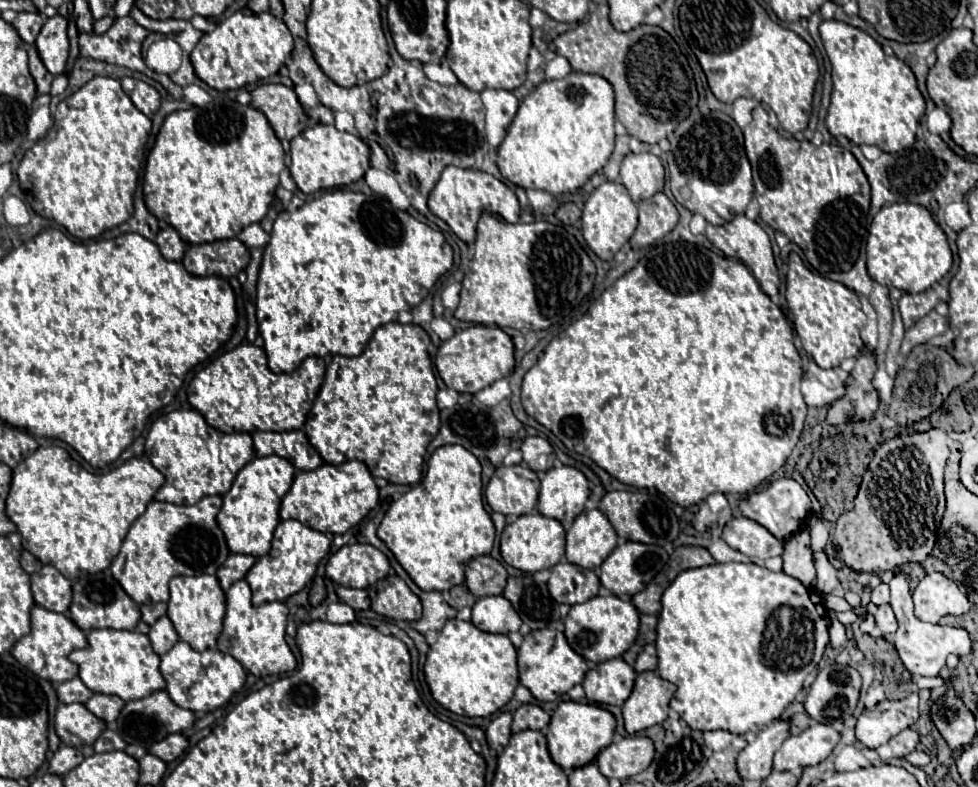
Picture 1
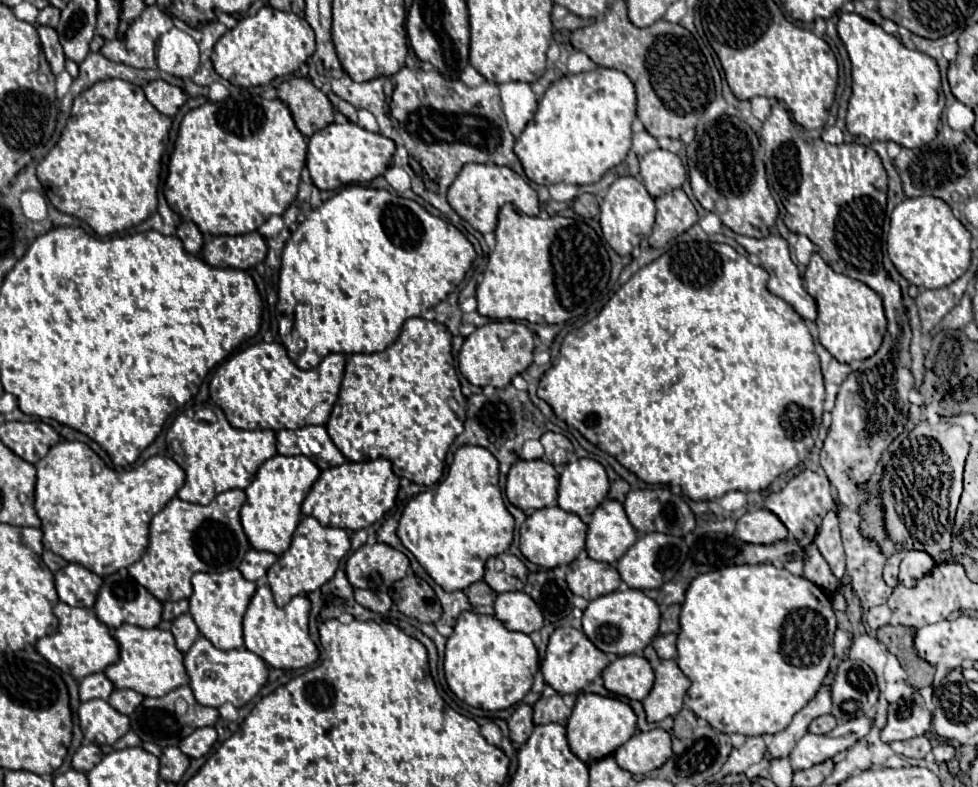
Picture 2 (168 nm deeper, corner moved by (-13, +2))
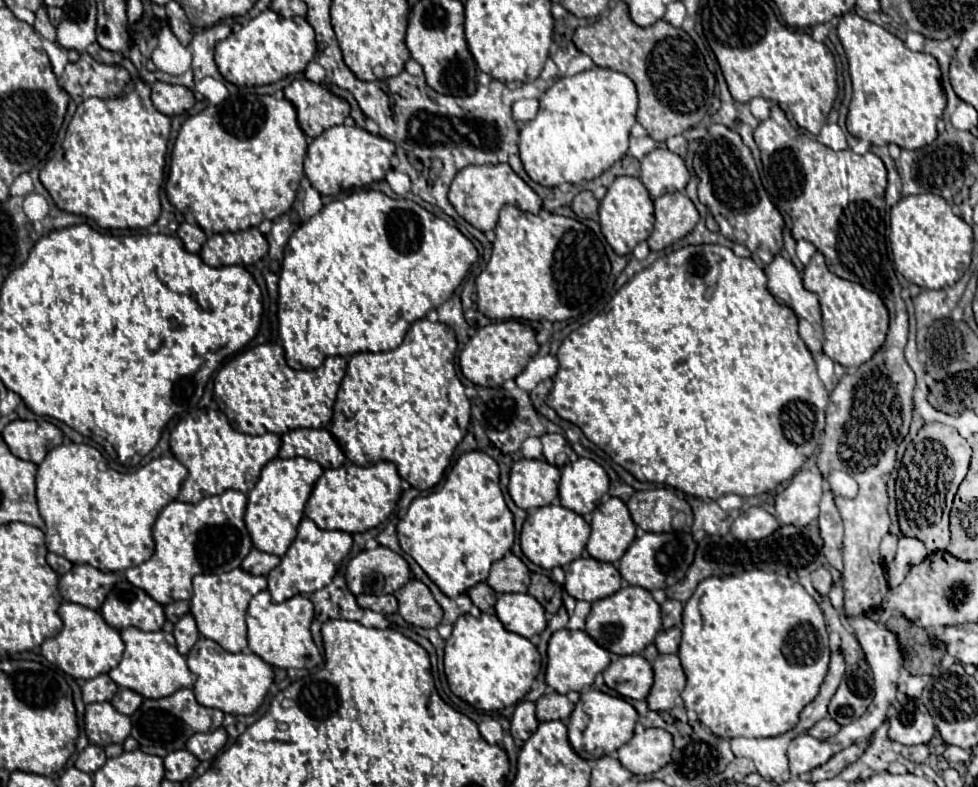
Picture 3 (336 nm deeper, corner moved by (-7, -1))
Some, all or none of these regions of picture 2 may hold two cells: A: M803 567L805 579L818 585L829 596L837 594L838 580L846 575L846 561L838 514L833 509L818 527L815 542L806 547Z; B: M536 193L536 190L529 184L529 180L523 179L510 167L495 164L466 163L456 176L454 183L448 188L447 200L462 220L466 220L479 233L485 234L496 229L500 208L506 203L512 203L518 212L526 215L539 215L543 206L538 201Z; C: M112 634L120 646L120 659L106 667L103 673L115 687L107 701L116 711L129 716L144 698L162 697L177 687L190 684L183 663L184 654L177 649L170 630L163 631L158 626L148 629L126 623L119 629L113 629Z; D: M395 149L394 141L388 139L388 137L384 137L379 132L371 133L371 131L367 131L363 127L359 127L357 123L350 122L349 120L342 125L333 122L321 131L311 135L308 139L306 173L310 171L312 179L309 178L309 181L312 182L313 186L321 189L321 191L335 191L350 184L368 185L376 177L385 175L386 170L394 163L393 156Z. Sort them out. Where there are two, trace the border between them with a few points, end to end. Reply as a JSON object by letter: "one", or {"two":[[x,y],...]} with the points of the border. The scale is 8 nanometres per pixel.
{"A":{"two":[[815,543],[817,550],[829,566],[829,569],[838,579]]},"B":"one","C":{"two":[[115,689],[132,688],[144,697]]},"D":"one"}

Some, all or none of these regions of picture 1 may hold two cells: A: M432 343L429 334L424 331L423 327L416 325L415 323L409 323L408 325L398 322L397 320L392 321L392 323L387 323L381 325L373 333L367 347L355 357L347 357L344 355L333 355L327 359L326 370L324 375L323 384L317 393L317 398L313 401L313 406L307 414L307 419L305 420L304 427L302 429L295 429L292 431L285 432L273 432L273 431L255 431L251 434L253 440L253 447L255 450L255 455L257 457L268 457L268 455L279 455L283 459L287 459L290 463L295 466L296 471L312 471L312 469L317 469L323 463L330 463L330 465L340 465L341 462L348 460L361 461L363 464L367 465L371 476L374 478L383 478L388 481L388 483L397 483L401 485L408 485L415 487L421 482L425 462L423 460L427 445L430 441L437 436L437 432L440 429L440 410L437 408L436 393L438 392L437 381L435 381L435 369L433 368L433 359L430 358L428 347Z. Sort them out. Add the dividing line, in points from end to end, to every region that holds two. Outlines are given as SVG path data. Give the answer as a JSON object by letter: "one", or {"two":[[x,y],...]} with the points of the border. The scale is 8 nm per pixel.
{"A":{"two":[[303,429],[308,442],[323,462]]}}

